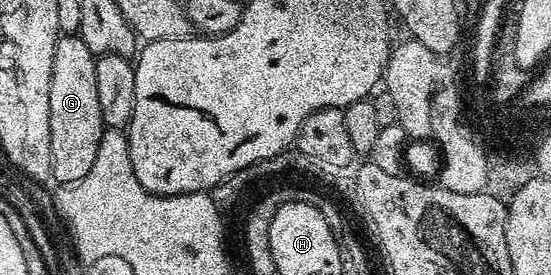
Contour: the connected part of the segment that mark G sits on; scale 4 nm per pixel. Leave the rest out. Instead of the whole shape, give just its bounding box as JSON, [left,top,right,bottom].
[48,34,102,188]

